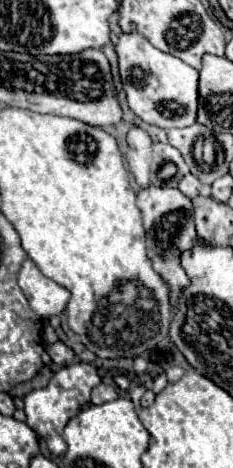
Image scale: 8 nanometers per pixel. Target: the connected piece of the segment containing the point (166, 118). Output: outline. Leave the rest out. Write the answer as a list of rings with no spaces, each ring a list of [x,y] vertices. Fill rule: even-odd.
[[[122,34],[116,42],[120,60],[120,78],[128,94],[130,110],[148,124],[158,128],[186,128],[196,122],[198,112],[198,70],[184,64],[180,58],[152,48],[144,36]]]

